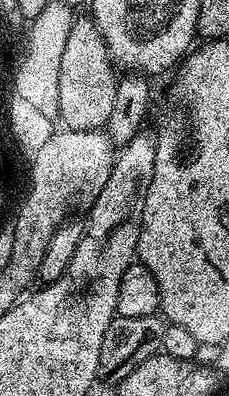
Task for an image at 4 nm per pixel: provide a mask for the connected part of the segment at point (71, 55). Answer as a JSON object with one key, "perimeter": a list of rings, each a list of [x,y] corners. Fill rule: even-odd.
{"perimeter":[[[73,17],[62,64],[58,64],[59,121],[70,130],[104,130],[113,111],[118,70],[108,54],[106,40],[91,17]]]}

